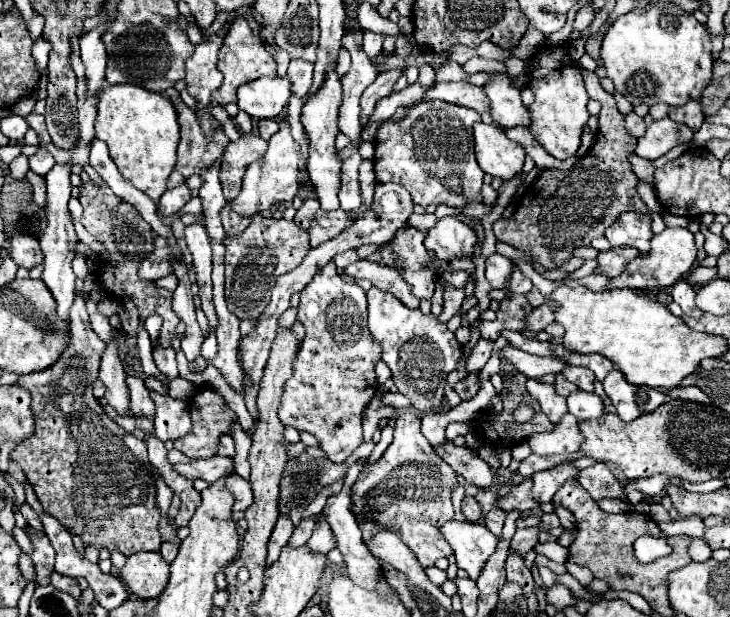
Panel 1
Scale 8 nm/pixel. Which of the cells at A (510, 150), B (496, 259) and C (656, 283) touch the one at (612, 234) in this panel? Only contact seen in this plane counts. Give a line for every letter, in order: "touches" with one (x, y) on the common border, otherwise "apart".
A: apart
B: apart
C: touches (649, 248)

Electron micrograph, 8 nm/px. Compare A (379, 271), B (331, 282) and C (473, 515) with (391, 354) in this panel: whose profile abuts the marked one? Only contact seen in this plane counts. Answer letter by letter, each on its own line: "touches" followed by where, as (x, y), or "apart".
A: touches (394, 296)
B: touches (368, 329)
C: apart

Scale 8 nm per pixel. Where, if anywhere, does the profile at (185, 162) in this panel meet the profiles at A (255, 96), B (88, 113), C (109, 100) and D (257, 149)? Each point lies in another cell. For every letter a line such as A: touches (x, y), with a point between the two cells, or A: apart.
A: apart
B: apart
C: touches (178, 124)
D: touches (224, 149)

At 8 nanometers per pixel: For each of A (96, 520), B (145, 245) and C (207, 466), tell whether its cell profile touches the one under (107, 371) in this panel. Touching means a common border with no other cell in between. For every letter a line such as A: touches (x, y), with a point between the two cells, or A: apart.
A: touches (100, 360)
B: apart
C: apart

